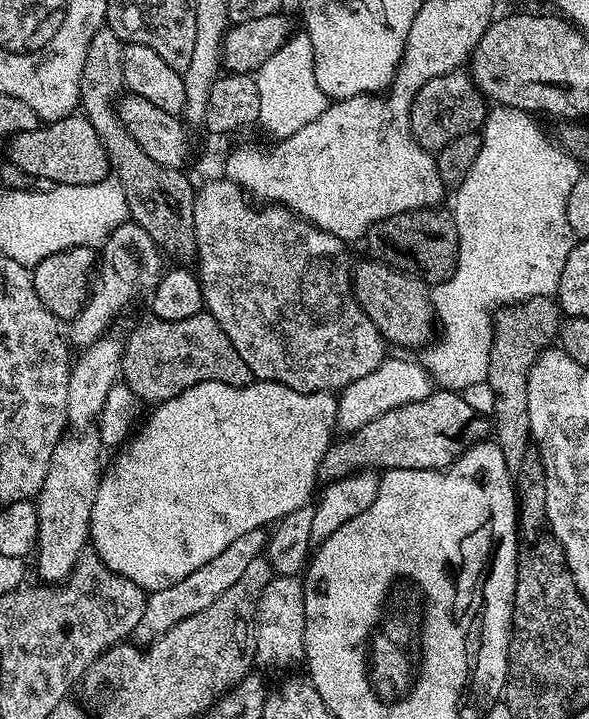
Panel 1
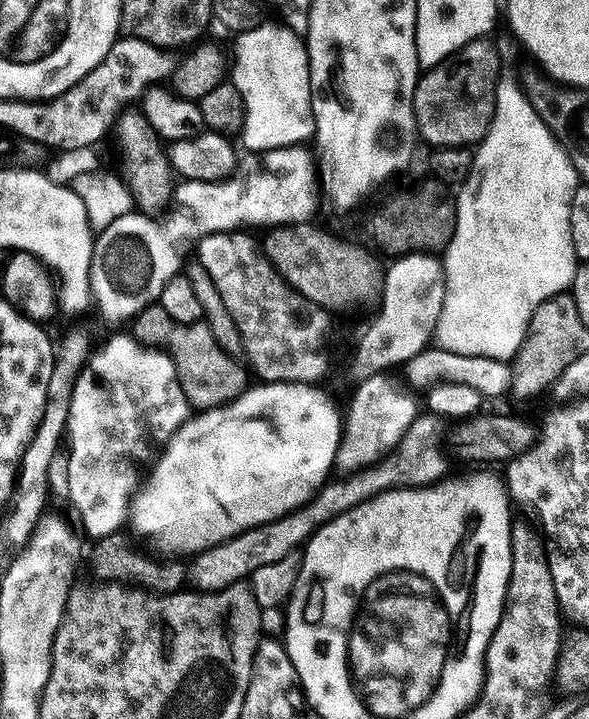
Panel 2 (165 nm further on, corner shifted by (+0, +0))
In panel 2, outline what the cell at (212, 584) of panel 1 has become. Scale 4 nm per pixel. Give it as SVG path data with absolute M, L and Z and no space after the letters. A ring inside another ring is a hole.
M424 418L416 419L395 449L371 468L365 468L363 472L357 472L347 478L340 478L344 480L338 480L334 484L325 483L304 507L296 509L295 512L254 526L218 546L196 553L191 557L189 564L192 565L189 566L188 572L186 568L187 583L189 580L193 584L191 587L200 594L220 592L231 584L247 581L252 572L258 570L258 566L278 562L278 558L286 558L286 554L297 551L317 528L350 511L363 500L374 498L379 492L387 492L390 488L406 485L427 486L439 481L445 475L444 458L436 452L431 430Z

